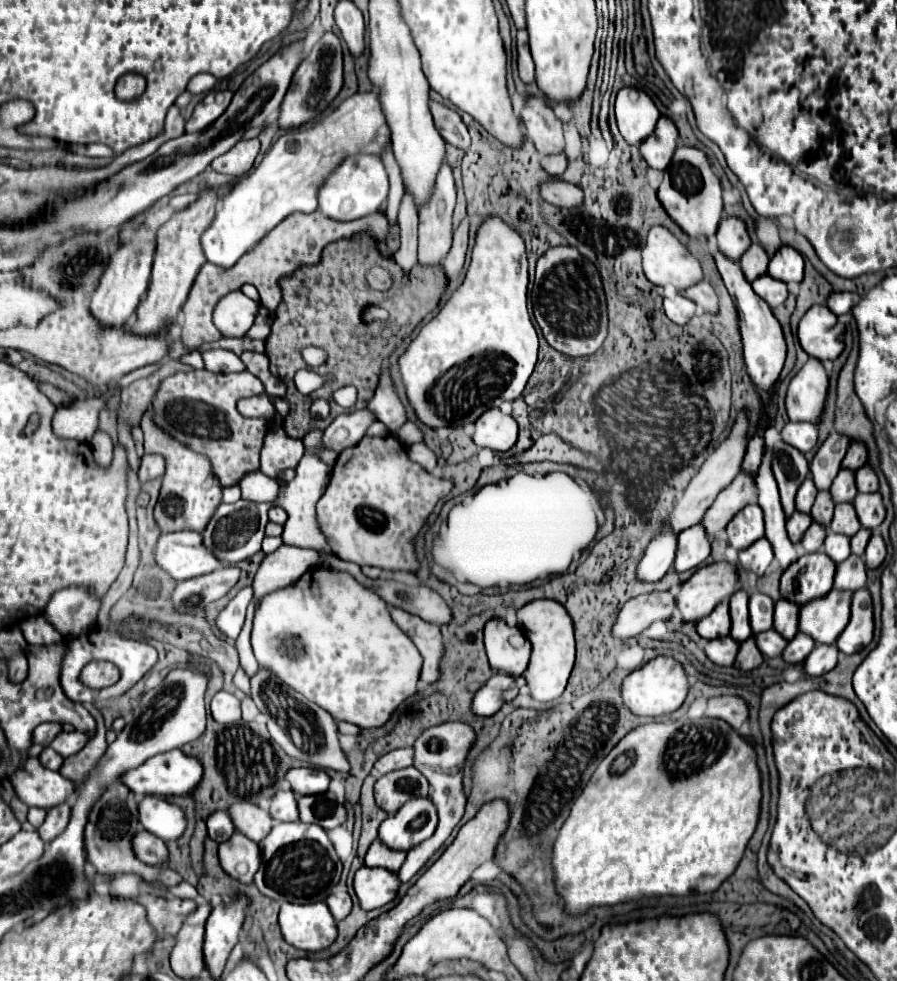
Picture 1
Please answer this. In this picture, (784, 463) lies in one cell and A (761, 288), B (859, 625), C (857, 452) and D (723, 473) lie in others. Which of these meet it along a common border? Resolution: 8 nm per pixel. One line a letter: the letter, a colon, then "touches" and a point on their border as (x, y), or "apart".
A: apart
B: apart
C: apart
D: apart

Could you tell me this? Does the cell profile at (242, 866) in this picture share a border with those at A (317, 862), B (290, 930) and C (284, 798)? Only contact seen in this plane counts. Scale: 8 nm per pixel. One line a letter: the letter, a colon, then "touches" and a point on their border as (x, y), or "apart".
A: touches (259, 863)
B: apart
C: apart

